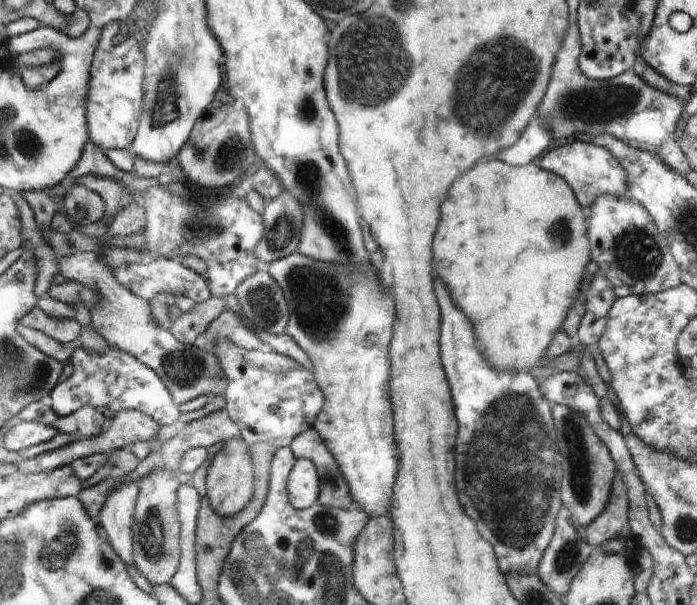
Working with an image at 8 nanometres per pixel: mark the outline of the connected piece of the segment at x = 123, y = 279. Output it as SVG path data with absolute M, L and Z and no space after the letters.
M158 258L158 260L147 262L131 261L120 264L114 268L114 278L120 286L124 286L134 296L148 302L153 298L163 297L169 293L174 296L186 296L194 300L194 303L202 303L211 298L207 277L202 278L198 272L184 266L177 258Z

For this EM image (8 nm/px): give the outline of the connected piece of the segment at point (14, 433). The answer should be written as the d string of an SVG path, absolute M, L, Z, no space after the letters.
M21 421L6 432L3 446L8 451L20 451L48 442L57 434L56 428L52 425L46 426L42 422L35 421Z

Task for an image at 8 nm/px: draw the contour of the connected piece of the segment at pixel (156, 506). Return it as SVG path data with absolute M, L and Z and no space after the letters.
M152 470L137 483L135 512L132 522L133 565L148 579L152 586L169 585L179 566L180 522L176 509L177 473Z

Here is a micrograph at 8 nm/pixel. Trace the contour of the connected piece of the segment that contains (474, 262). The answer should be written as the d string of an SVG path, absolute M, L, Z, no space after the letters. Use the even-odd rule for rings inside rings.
M488 158L486 162L474 164L464 176L454 180L454 184L448 190L448 198L442 202L440 222L438 222L431 246L432 252L434 252L434 258L432 258L434 264L433 275L438 276L446 284L452 300L472 320L478 348L482 350L482 356L486 358L486 362L490 366L494 366L498 370L514 370L514 372L520 372L520 370L536 372L541 369L540 362L542 362L542 358L547 356L548 346L550 346L554 334L562 329L562 322L566 319L570 306L578 298L580 286L582 286L582 282L586 278L586 264L591 261L591 247L587 238L587 228L587 212L580 206L574 192L570 189L570 186L567 186L564 178L543 170L533 163L523 166L508 166L504 162ZM510 314L518 314L520 320L510 324Z

